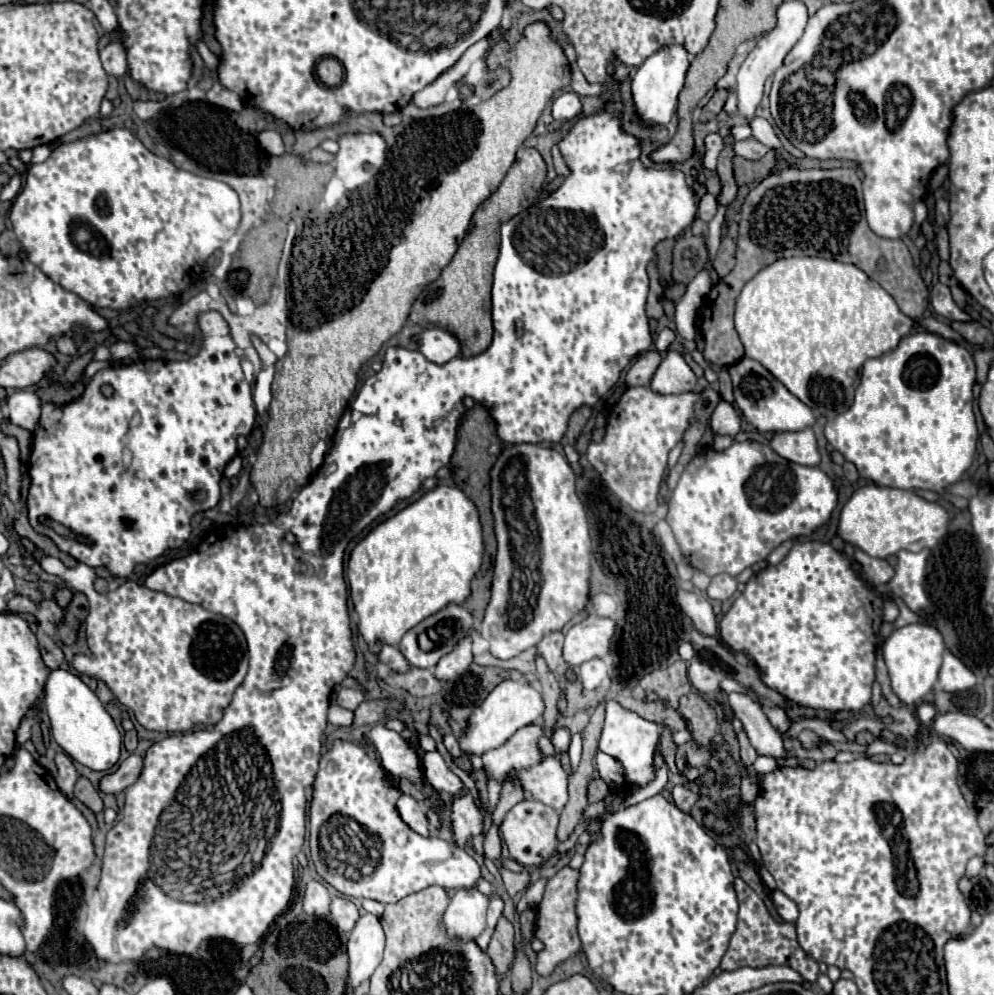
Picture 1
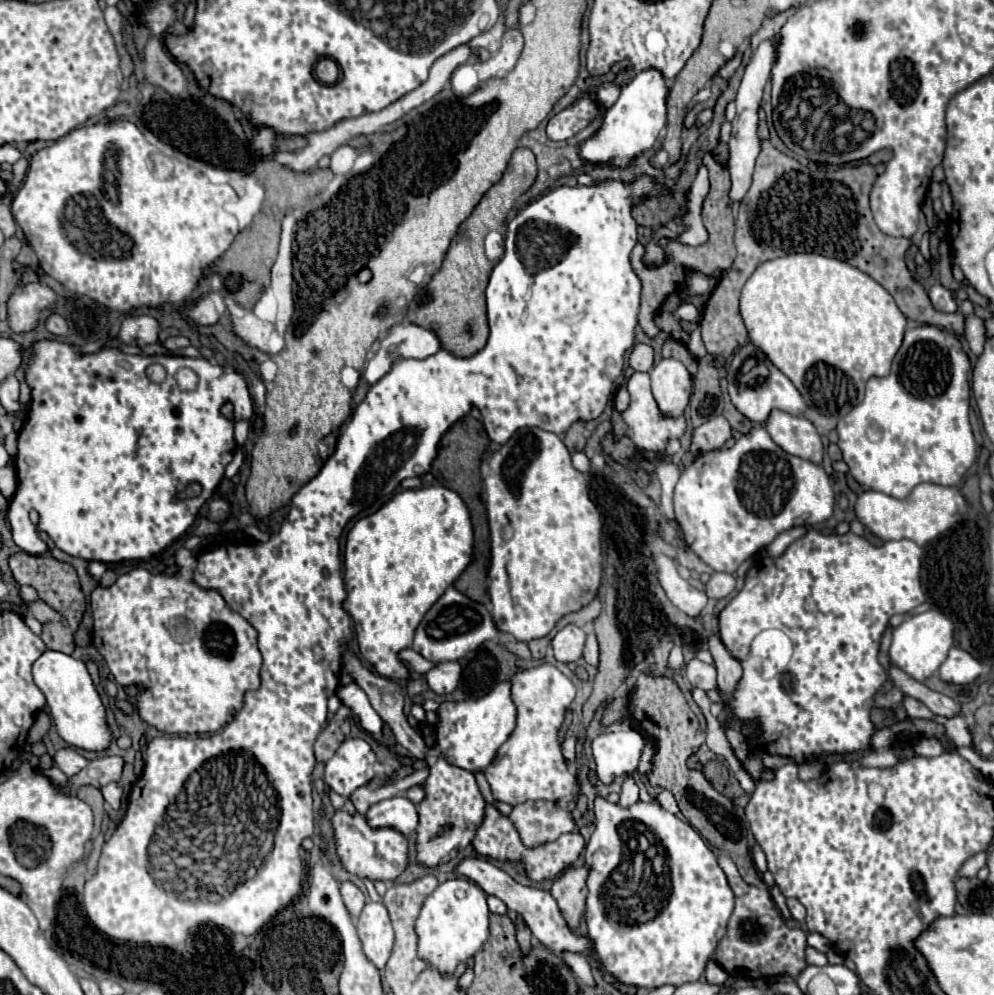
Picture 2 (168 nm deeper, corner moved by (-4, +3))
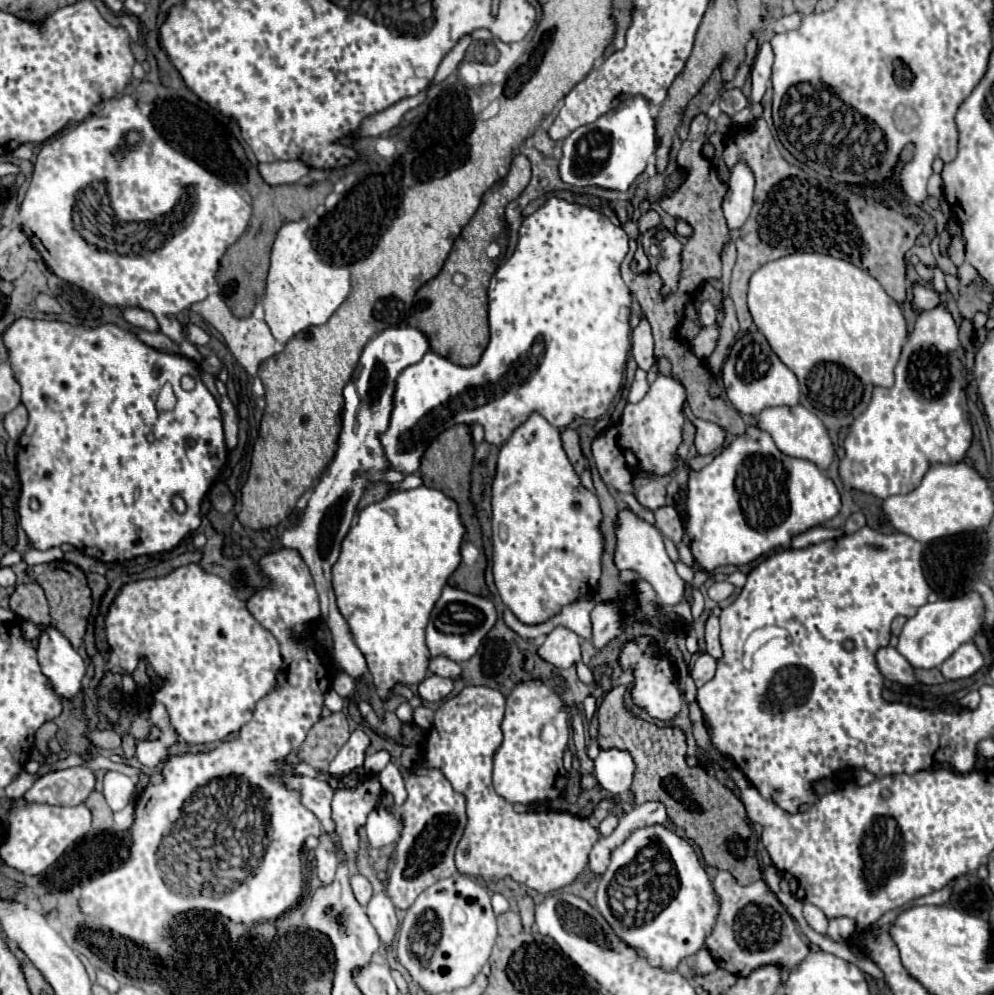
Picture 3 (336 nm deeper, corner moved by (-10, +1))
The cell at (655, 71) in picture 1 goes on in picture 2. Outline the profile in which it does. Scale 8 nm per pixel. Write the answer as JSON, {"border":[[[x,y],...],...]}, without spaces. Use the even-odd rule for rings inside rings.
{"border":[[[655,69],[641,71],[637,77],[633,77],[631,83],[621,87],[619,99],[605,111],[599,129],[591,137],[581,141],[579,145],[581,161],[585,165],[595,165],[595,167],[613,165],[625,169],[641,153],[649,151],[667,123],[667,107],[665,107],[667,93],[669,93],[667,81]]]}

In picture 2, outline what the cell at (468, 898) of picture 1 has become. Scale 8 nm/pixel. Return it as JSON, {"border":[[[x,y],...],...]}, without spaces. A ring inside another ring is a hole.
{"border":[[[457,877],[457,879],[447,879],[439,883],[423,901],[419,917],[415,921],[415,933],[417,933],[417,955],[423,959],[429,967],[437,969],[443,977],[451,977],[457,969],[459,963],[465,963],[471,959],[483,943],[489,939],[489,907],[487,907],[487,893],[471,879],[467,877]]]}

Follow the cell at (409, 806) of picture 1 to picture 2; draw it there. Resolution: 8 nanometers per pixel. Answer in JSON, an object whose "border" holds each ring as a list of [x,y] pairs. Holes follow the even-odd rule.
{"border":[[[391,797],[371,805],[365,819],[371,829],[389,827],[403,835],[411,835],[417,827],[417,807],[407,797]]]}

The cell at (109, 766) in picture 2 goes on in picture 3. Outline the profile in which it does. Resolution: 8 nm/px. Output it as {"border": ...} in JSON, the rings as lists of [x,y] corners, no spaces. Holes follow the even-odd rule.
{"border":[[[79,765],[65,771],[41,775],[23,797],[27,801],[49,805],[81,805],[95,789],[95,783],[95,771]]]}

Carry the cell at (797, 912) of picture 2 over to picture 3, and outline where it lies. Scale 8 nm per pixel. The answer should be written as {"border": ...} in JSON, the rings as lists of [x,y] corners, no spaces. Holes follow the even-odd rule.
{"border":[[[805,903],[803,905],[803,917],[807,919],[807,923],[811,925],[811,929],[815,929],[817,933],[827,933],[827,917],[825,917],[825,913],[819,909],[819,907],[815,907],[815,905],[811,905],[811,903]]]}

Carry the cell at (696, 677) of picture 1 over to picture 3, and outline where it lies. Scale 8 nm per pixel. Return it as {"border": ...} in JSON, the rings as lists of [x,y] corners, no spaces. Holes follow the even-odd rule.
{"border":[[[707,653],[699,655],[699,659],[695,661],[695,665],[691,669],[691,677],[693,677],[695,685],[701,687],[707,681],[711,681],[711,677],[715,677],[715,669],[717,669],[717,661],[711,655],[707,655]]]}

